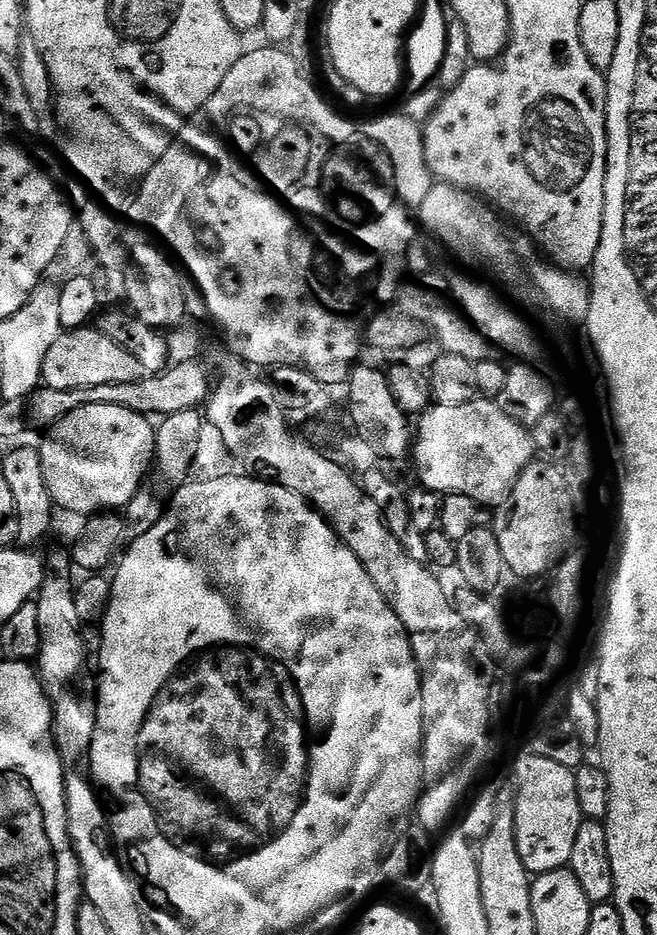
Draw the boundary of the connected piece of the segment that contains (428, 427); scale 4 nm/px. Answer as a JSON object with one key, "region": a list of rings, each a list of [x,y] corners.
{"region":[[[477,398],[462,406],[436,404],[419,417],[414,432],[414,457],[420,480],[432,492],[450,496],[465,496],[480,506],[499,506],[507,500],[512,487],[524,469],[533,463],[536,441],[527,427],[514,422],[501,411],[499,403],[488,398]]]}

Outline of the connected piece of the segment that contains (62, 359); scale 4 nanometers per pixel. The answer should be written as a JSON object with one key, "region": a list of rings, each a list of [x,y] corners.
{"region":[[[84,327],[80,331],[69,331],[61,335],[53,346],[51,355],[45,358],[43,383],[60,391],[89,390],[94,386],[110,386],[124,382],[138,382],[145,378],[142,363],[99,330]]]}

